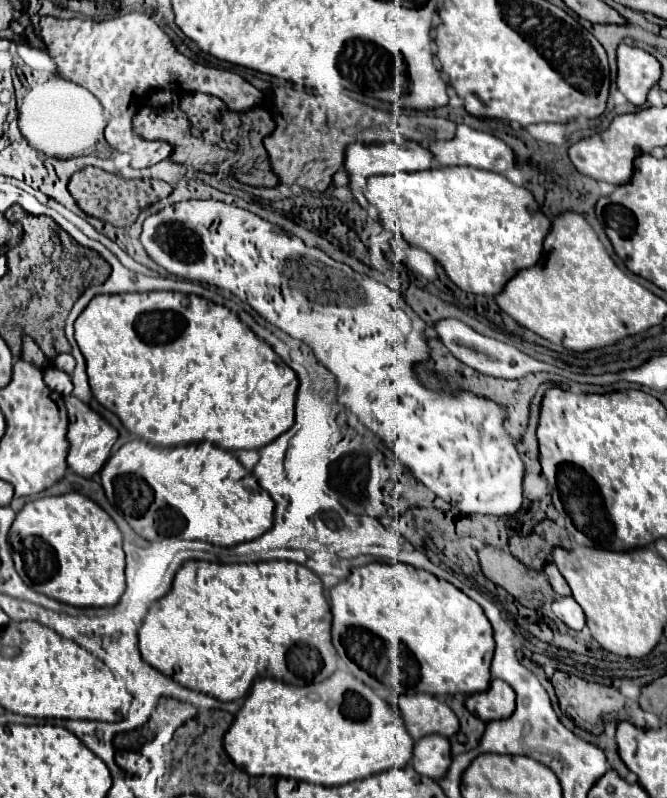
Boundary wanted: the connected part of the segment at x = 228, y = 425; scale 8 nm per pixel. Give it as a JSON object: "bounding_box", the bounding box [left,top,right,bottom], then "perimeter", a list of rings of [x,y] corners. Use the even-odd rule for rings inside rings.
{"bounding_box":[75,292,297,450],"perimeter":[[[149,292],[149,294],[103,294],[95,296],[95,300],[89,302],[85,312],[75,320],[75,340],[77,346],[85,358],[87,364],[87,376],[93,390],[93,396],[101,406],[111,410],[123,426],[135,434],[137,438],[155,444],[155,446],[183,446],[191,442],[203,442],[209,440],[213,444],[219,444],[223,450],[249,450],[249,448],[261,448],[267,446],[267,442],[273,442],[283,432],[287,432],[293,426],[293,410],[295,410],[295,394],[297,394],[297,376],[287,364],[279,360],[263,340],[259,340],[235,314],[231,314],[225,306],[209,302],[199,296],[189,296],[181,292]]]}

